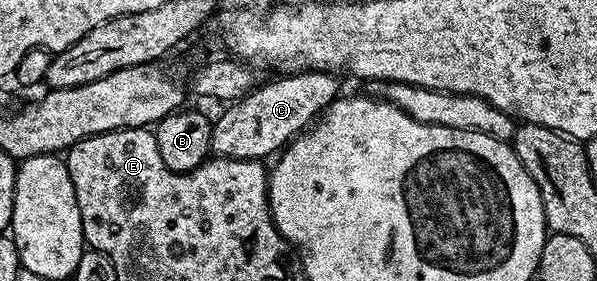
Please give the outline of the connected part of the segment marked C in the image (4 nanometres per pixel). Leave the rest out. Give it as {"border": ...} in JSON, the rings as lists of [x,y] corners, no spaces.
{"border":[[[309,69],[277,77],[280,77],[277,81],[257,84],[252,92],[245,93],[241,101],[231,102],[225,108],[228,110],[211,122],[211,152],[215,156],[259,161],[279,154],[289,141],[301,136],[341,92],[336,78],[339,76],[328,71]]]}

